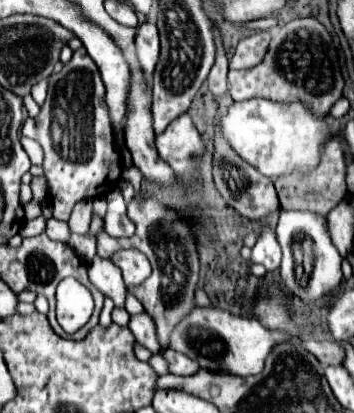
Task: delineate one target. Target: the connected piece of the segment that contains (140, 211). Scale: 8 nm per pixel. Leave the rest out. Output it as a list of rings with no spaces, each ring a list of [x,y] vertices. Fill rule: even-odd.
[[[135,196],[133,202],[127,206],[127,214],[137,224],[135,234],[131,238],[111,238],[109,234],[103,232],[97,234],[97,254],[109,258],[117,250],[135,248],[149,258],[153,268],[151,278],[147,278],[141,286],[129,292],[135,294],[143,304],[145,312],[151,314],[157,328],[159,344],[163,348],[169,348],[171,330],[195,308],[195,286],[199,278],[199,256],[197,256],[195,240],[189,234],[185,220],[179,220],[175,214],[165,210],[155,198],[143,196],[143,200],[139,200]]]

